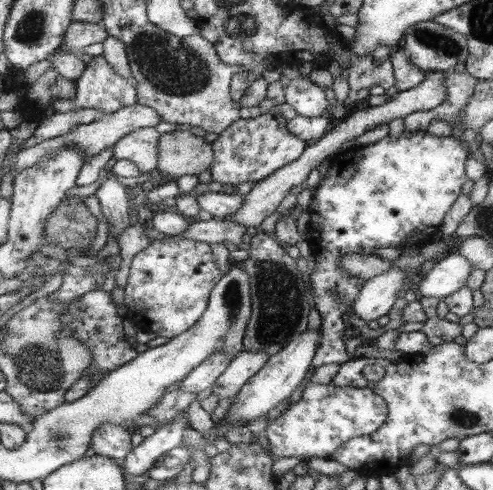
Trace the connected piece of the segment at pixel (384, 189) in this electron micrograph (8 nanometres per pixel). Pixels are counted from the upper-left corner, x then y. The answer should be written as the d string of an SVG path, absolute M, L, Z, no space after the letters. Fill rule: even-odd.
M406 130L396 139L388 136L373 145L352 147L330 158L326 175L319 181L307 208L310 214L307 229L308 241L316 261L315 270L308 276L312 281L315 307L321 315L323 330L323 339L312 361L312 369L332 363L344 365L350 361L346 351L346 339L354 332L342 323L341 317L350 310L350 305L359 295L365 279L348 274L346 270L339 267L339 262L348 253L374 254L379 247L417 246L421 248L427 243L433 243L444 215L450 211L452 203L460 195L462 185L466 183L466 175L464 175L466 159L468 159L466 147L453 136L434 137L427 131ZM331 293L336 293L339 299L334 299Z

